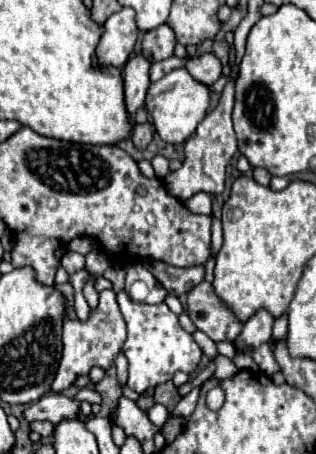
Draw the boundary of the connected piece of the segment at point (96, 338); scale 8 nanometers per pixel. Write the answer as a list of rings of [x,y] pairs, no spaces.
[[[105,289],[99,293],[99,307],[95,309],[95,313],[91,313],[89,321],[81,323],[81,321],[69,321],[65,317],[65,323],[63,323],[63,357],[61,357],[61,363],[59,363],[59,369],[57,369],[57,375],[53,379],[51,389],[57,393],[67,389],[69,385],[75,383],[75,379],[79,375],[87,375],[91,371],[91,367],[95,367],[95,365],[109,369],[113,365],[115,355],[121,351],[125,339],[127,339],[125,319],[121,315],[119,305],[117,305],[115,291]]]

